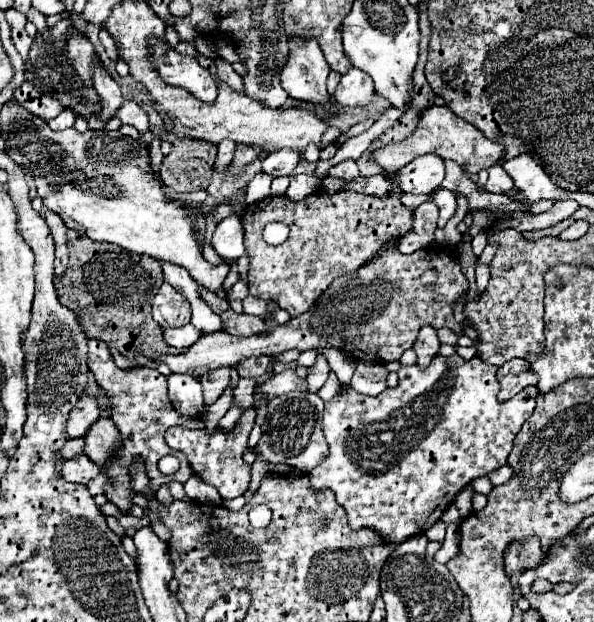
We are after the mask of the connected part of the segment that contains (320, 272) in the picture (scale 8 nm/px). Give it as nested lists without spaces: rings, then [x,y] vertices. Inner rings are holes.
[[[389,178],[393,184],[393,192],[385,198],[377,196],[365,196],[357,192],[339,192],[339,194],[323,194],[315,192],[307,196],[301,202],[291,202],[287,196],[267,196],[257,204],[249,204],[241,216],[241,224],[245,230],[245,252],[249,256],[249,274],[247,274],[247,284],[249,284],[249,294],[263,298],[263,300],[273,300],[279,304],[279,308],[287,310],[291,318],[307,312],[315,300],[327,290],[327,286],[333,282],[333,278],[355,272],[361,268],[365,262],[375,256],[385,244],[389,242],[399,242],[403,238],[411,224],[413,224],[413,210],[405,208],[401,204],[401,190],[395,186],[395,182]],[[267,222],[283,222],[289,226],[289,240],[279,244],[279,246],[269,246],[263,240],[263,228]]]

